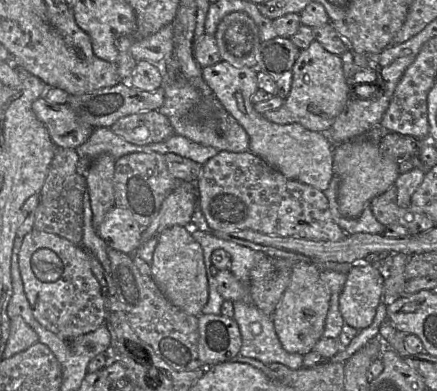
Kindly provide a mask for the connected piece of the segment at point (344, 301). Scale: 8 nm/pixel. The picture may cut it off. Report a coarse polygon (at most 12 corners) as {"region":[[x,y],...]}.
{"region":[[375,265],[347,273],[339,297],[345,324],[370,326],[386,279]]}

